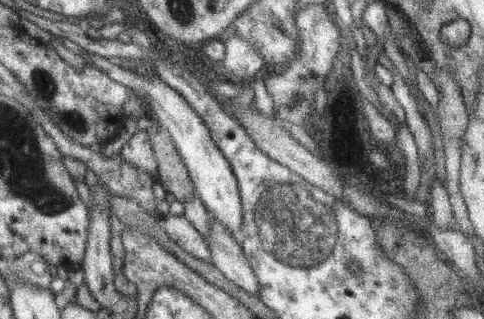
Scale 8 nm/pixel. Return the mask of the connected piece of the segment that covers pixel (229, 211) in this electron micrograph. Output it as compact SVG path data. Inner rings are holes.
M89 53L91 66L105 73L107 77L118 82L130 90L143 94L149 104L149 114L155 118L165 130L169 131L184 165L187 167L189 176L194 184L196 194L203 201L208 212L212 212L214 219L220 226L224 226L227 232L235 235L237 241L241 239L243 226L243 207L240 197L238 182L225 155L218 149L218 146L210 137L209 129L202 122L198 114L195 114L189 103L173 91L159 77L153 77L153 72L144 77L142 74L132 72L126 65L118 66L109 61L109 59Z

